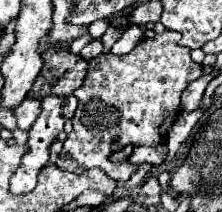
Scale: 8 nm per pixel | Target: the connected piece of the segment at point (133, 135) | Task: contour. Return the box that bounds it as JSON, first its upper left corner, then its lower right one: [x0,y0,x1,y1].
[57,31,203,183]

